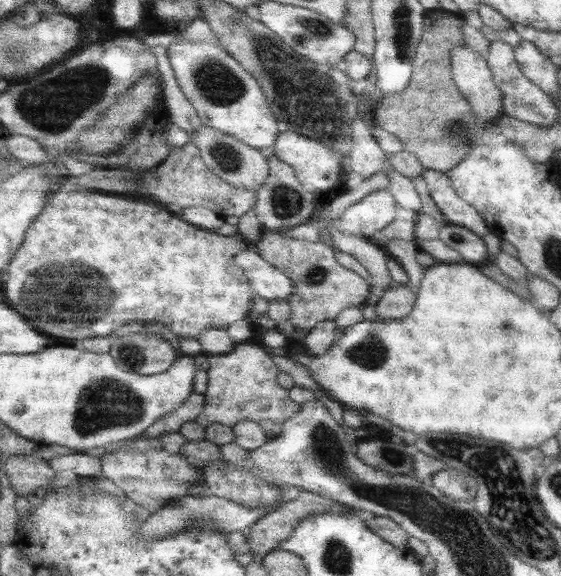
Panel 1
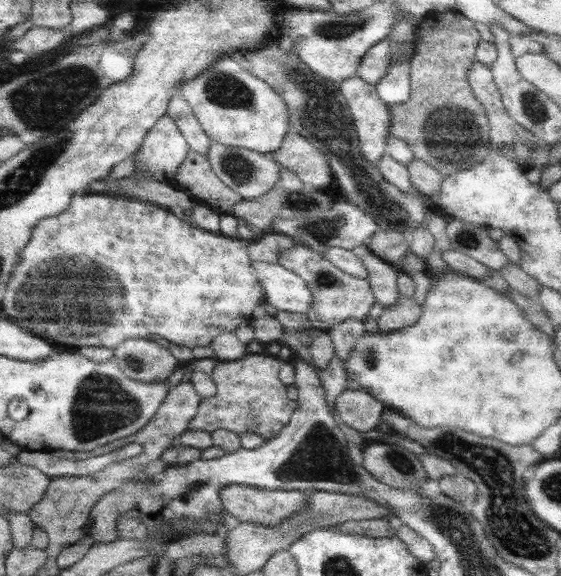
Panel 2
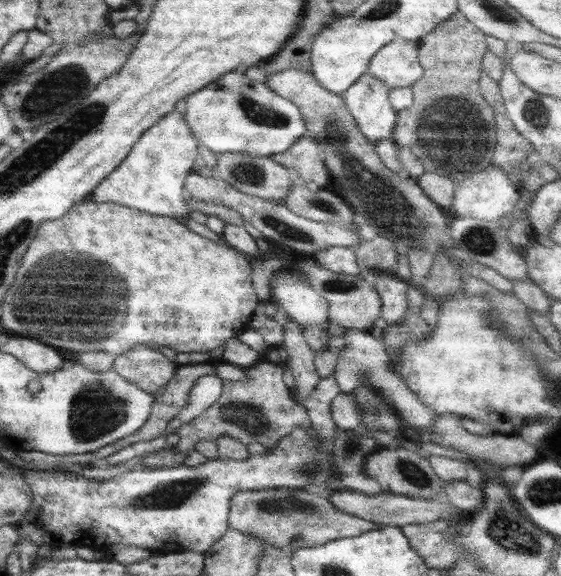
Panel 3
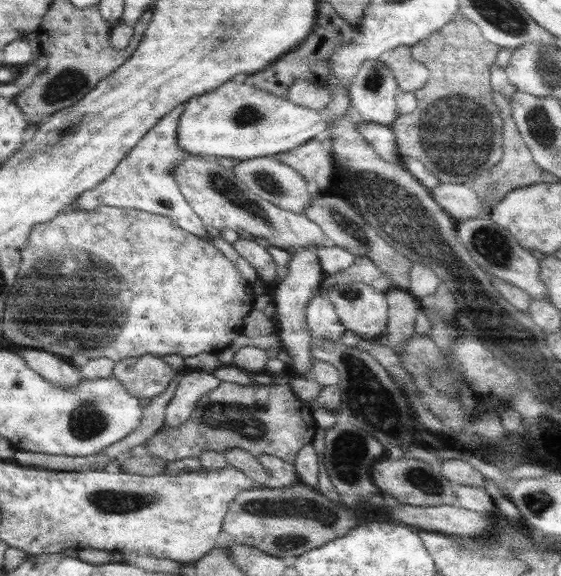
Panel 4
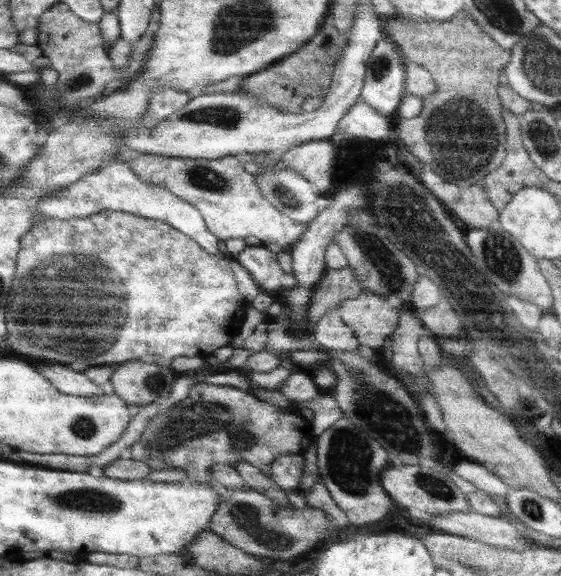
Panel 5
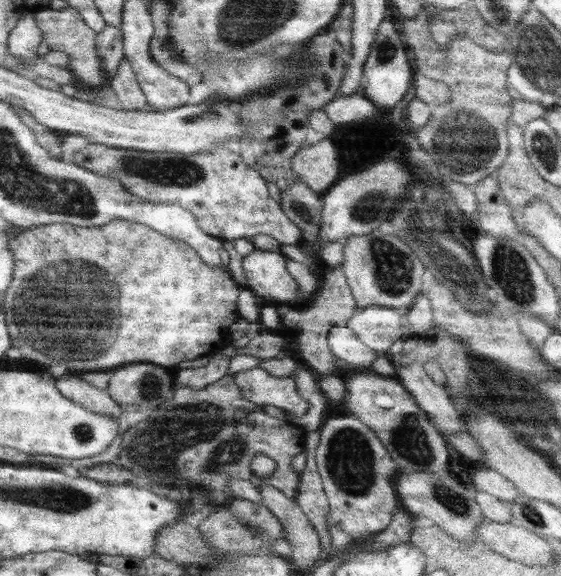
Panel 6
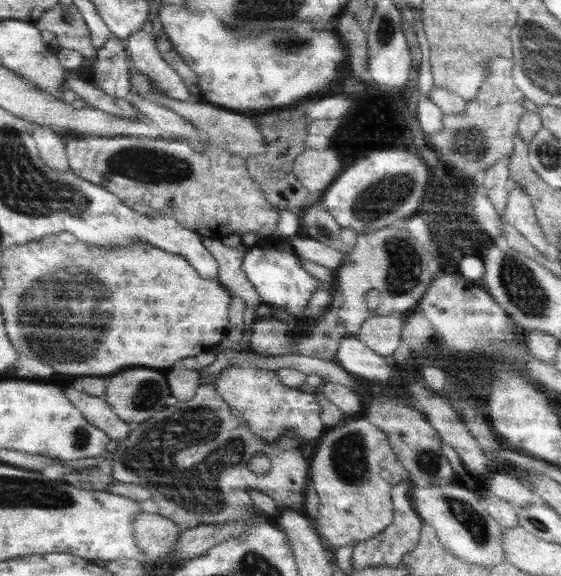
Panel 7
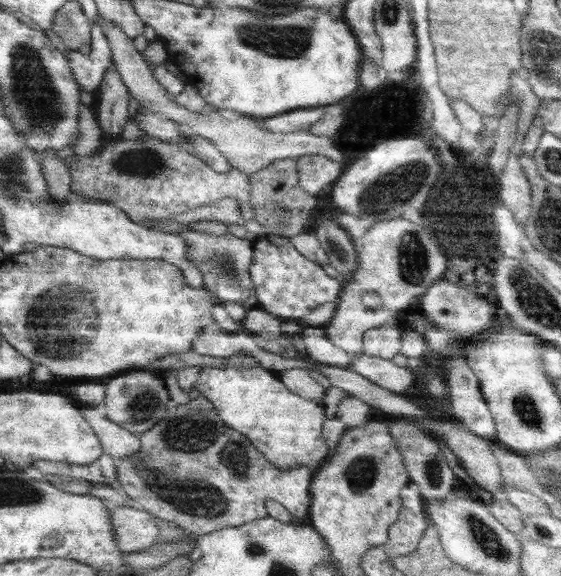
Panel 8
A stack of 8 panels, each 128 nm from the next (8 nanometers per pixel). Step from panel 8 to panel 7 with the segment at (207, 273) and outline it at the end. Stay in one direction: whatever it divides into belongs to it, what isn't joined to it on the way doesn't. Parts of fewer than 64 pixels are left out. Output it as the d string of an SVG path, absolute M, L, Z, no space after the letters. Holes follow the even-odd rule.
M201 237L208 252L216 259L218 265L216 280L224 286L224 290L228 290L232 298L242 298L247 308L260 306L263 302L242 268L243 258L248 250L244 248L244 243L238 247L228 247L222 245L220 238Z

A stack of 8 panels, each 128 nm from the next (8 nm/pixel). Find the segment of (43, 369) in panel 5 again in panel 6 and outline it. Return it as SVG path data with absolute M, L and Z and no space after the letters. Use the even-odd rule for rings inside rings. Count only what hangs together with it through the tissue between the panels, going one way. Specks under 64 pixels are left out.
M60 376L52 381L68 400L74 401L93 413L112 415L117 420L120 414L119 404L107 391L96 388L88 384L88 381L74 378L74 376Z

